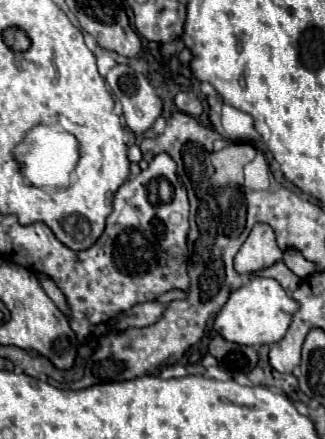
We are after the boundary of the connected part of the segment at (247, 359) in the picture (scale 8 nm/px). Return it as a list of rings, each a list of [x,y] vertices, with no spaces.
[[[216,335],[210,341],[208,353],[218,359],[218,365],[230,377],[236,377],[238,373],[250,373],[258,363],[258,351],[254,347],[224,341],[224,337],[220,337],[220,335]]]

